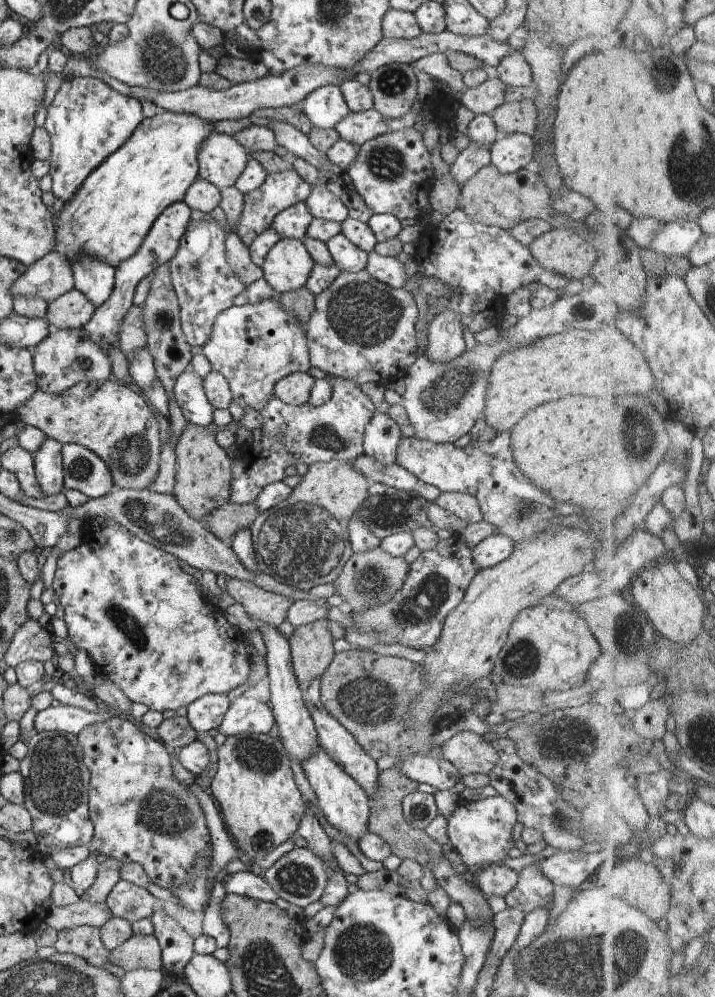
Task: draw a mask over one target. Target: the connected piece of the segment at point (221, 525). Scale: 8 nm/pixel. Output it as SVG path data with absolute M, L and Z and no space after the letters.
M225 502L205 516L202 524L220 540L230 541L241 528L250 527L260 514L256 503L241 505Z

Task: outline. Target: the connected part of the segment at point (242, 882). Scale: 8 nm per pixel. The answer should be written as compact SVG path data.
M251 868L227 874L222 882L228 893L236 893L265 903L275 903L279 897L263 874Z

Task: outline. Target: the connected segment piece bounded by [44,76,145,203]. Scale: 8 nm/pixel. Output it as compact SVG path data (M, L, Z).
M67 77L47 108L44 126L49 132L52 144L49 160L51 166L49 175L53 180L51 192L64 203L68 203L70 199L73 199L86 177L95 168L98 168L98 165L102 164L107 156L116 152L144 119L141 102L136 97L121 94L96 77Z

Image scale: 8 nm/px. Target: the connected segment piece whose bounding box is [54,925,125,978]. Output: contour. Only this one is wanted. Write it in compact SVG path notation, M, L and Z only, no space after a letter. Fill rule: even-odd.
M80 925L59 930L54 946L59 953L72 953L92 966L110 971L116 977L125 975L124 969L109 962L109 950L102 942L98 927Z

